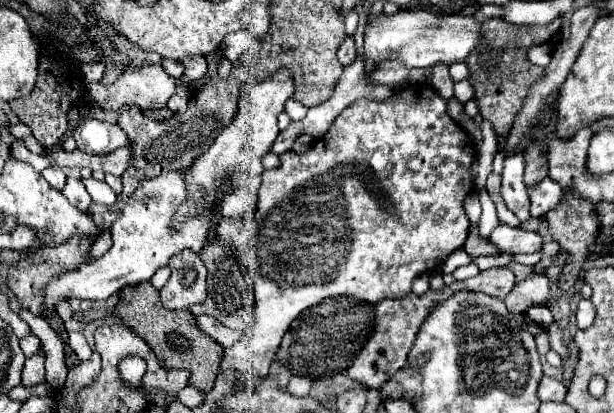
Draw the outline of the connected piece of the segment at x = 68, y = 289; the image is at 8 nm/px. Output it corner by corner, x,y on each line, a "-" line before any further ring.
184,171
166,173
156,179
150,179
132,193
128,203
122,207
122,215
112,225
112,247
100,259
94,259
80,267
78,271
64,273
58,279
52,279
46,289
46,303
42,313
52,311
62,297
78,297
78,299
108,299
110,295
118,293
122,287
138,285
142,281
150,281
154,271
168,265
168,259
178,253
180,249
192,249
200,253
206,243
212,209
202,211
202,217
188,219
170,231
170,221
174,211
186,201
186,185
184,185

